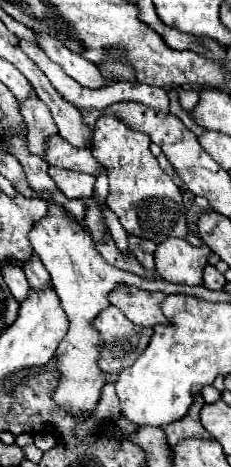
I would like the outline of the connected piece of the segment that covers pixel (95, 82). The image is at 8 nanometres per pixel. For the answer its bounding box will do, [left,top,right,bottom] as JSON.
[36,33,106,89]

